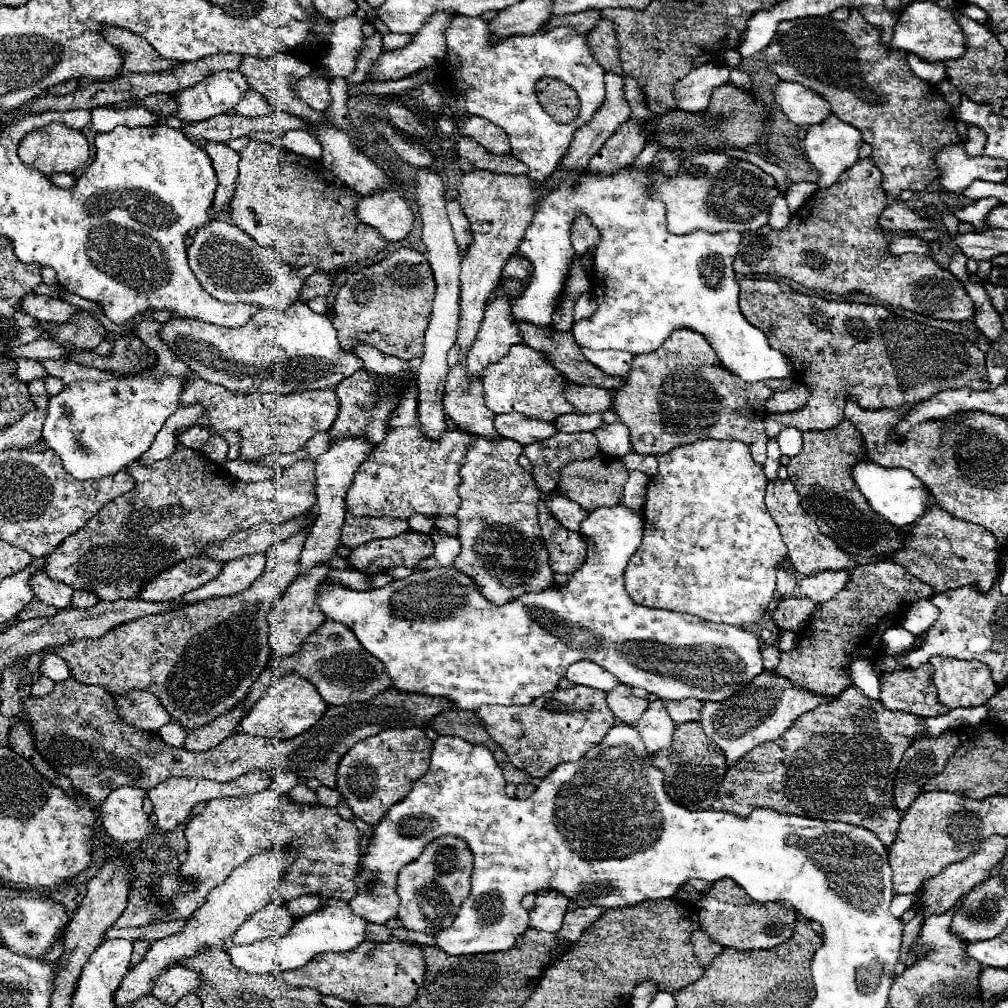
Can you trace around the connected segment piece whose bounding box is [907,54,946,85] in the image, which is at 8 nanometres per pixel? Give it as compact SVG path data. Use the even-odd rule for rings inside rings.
M909 54L907 60L914 74L932 85L938 84L943 77L946 77L946 68L943 62L928 63L914 54Z

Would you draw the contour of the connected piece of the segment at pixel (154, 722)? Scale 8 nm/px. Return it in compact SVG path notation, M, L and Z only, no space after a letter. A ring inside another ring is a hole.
M128 691L114 695L120 719L142 731L158 731L170 721L170 713L160 705L158 697L148 691Z

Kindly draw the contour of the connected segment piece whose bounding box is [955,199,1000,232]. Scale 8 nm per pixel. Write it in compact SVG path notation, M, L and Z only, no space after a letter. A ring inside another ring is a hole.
M980 199L980 201L974 201L966 207L960 207L958 211L955 212L955 216L961 222L969 222L974 225L977 232L983 232L984 229L989 229L986 224L986 219L988 213L998 207L1000 203L996 199Z

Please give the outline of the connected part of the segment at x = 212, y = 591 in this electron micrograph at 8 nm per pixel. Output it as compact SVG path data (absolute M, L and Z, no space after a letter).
M256 553L256 555L244 555L240 559L232 559L222 567L220 577L216 577L214 581L206 583L204 587L198 587L194 591L184 593L178 601L178 605L186 603L184 599L204 599L204 597L230 597L236 593L242 593L244 589L248 589L256 577L262 575L264 571L264 563L266 557L264 553Z

